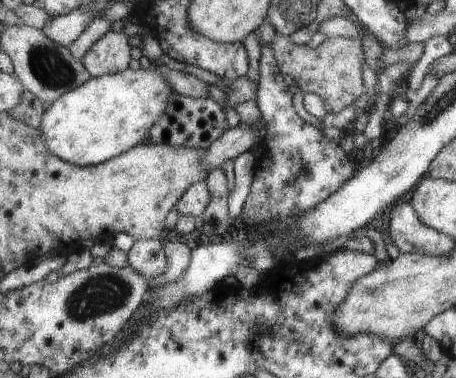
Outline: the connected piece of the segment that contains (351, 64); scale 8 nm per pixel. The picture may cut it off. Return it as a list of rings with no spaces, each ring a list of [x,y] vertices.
[[[284,35],[271,38],[270,48],[274,60],[282,74],[291,76],[301,92],[314,92],[322,100],[325,110],[330,114],[339,113],[364,92],[360,64],[364,61],[360,39],[348,37],[326,37],[318,46],[294,46]]]

